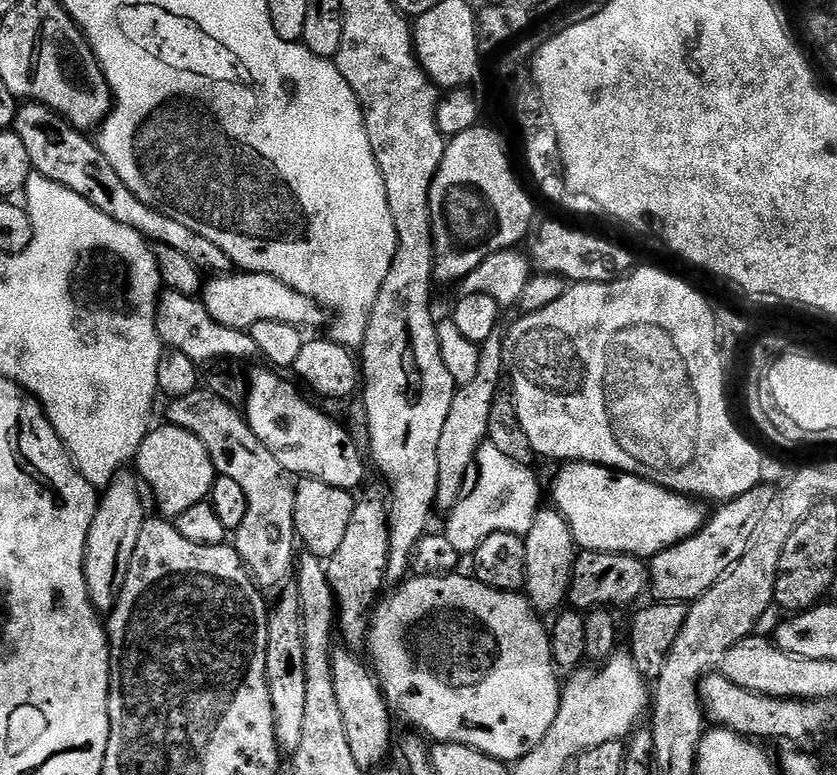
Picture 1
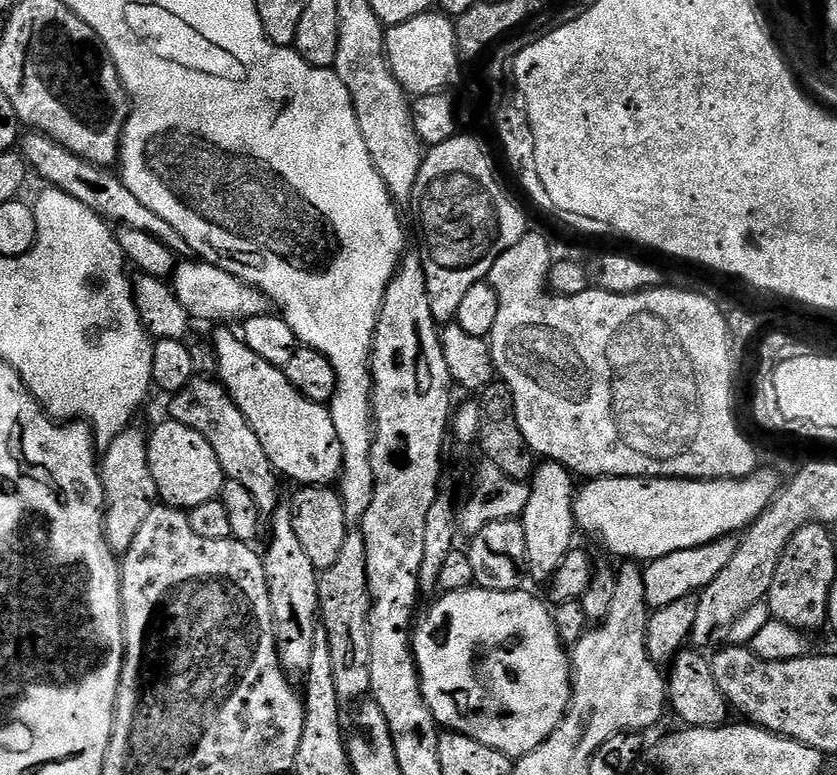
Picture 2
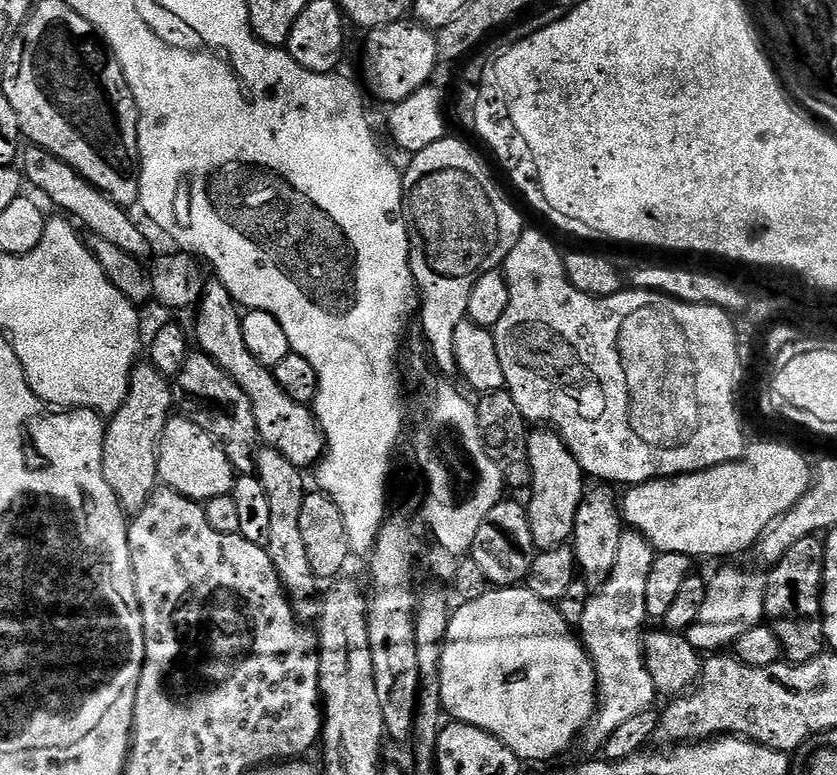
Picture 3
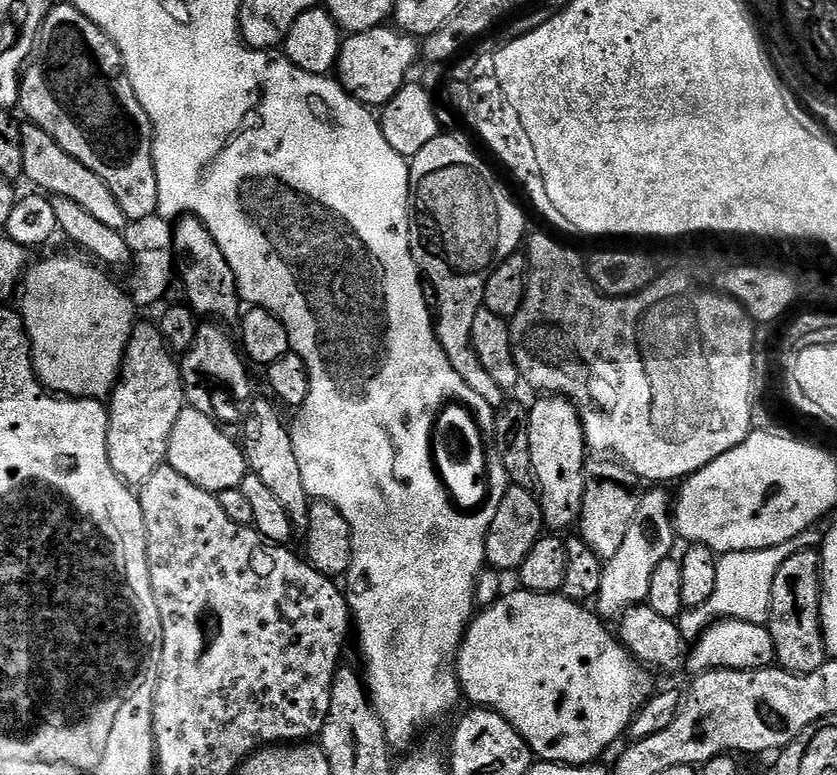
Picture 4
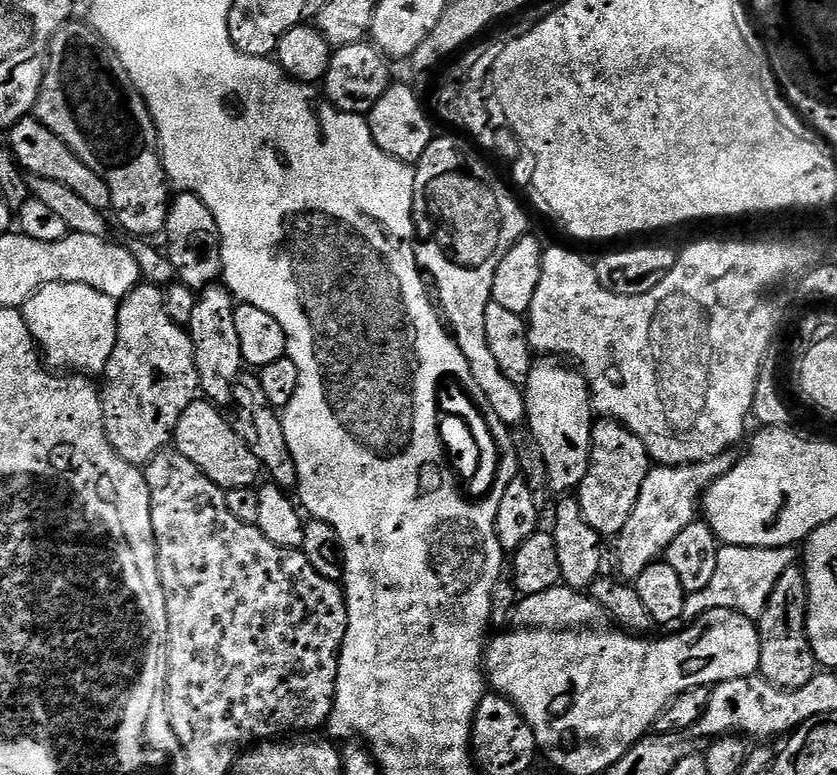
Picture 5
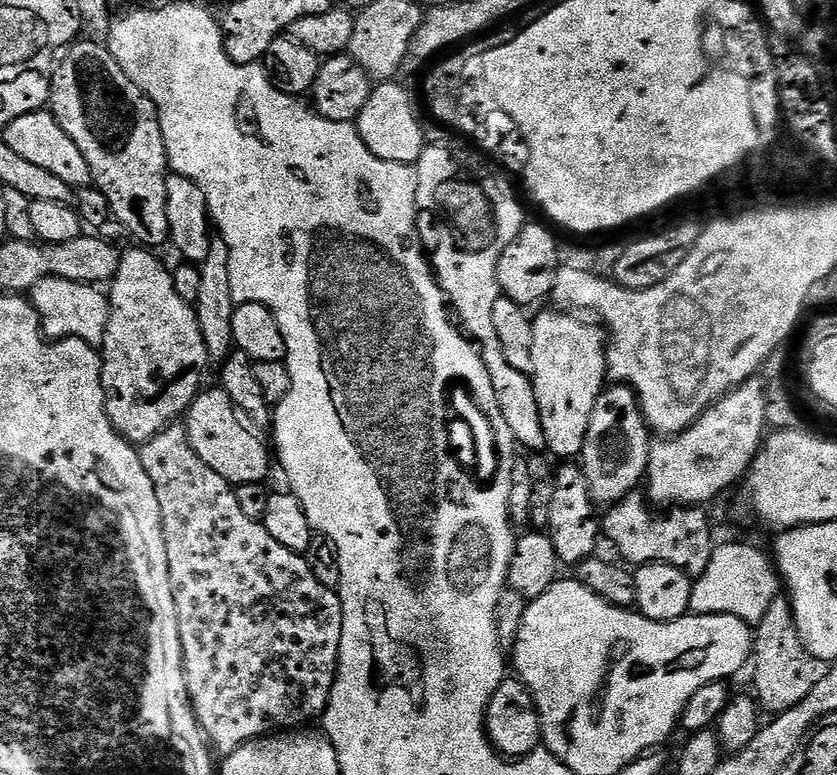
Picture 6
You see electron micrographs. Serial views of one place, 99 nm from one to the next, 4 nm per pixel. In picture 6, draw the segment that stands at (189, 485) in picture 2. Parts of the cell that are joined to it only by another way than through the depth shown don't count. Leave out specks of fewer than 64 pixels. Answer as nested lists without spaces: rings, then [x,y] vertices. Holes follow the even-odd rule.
[[[213,386],[209,392],[204,390],[197,395],[187,410],[186,427],[190,444],[197,451],[198,458],[202,458],[202,462],[206,462],[210,470],[222,474],[222,478],[229,480],[233,486],[246,482],[263,484],[269,479],[267,477],[269,445],[267,448],[255,436],[256,432],[245,423],[236,404],[224,393],[223,388]]]

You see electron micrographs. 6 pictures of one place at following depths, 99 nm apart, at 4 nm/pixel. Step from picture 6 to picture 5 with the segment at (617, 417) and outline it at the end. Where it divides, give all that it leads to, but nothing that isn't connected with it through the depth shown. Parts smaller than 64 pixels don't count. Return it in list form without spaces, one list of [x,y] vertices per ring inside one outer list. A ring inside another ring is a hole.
[[[607,418],[593,423],[592,453],[588,473],[578,489],[578,499],[582,518],[594,526],[600,537],[615,538],[620,535],[634,510],[634,502],[638,502],[638,494],[642,494],[642,482],[646,482],[649,467],[648,451],[625,424]]]

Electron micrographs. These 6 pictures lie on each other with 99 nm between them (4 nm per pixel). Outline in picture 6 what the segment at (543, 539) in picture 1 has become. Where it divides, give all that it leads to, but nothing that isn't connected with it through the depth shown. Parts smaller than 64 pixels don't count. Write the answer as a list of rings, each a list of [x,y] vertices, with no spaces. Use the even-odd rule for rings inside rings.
[[[555,311],[535,313],[534,370],[530,375],[542,414],[542,430],[546,430],[547,451],[553,457],[576,458],[584,450],[594,402],[598,402],[608,380],[606,332],[599,323],[583,324],[576,317],[579,315]]]

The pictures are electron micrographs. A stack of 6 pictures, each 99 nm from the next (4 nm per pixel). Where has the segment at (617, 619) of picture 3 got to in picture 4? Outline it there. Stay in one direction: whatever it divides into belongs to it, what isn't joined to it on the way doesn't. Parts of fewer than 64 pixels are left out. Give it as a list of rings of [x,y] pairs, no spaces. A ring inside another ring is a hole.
[[[663,487],[649,488],[652,489],[645,496],[639,497],[636,513],[630,522],[630,530],[626,530],[626,538],[622,541],[622,546],[618,546],[618,554],[603,561],[602,586],[594,601],[595,611],[601,617],[616,618],[635,604],[645,603],[650,594],[650,578],[654,570],[658,570],[658,562],[669,559],[673,555],[672,547],[678,544],[670,511],[670,496],[660,489]]]

